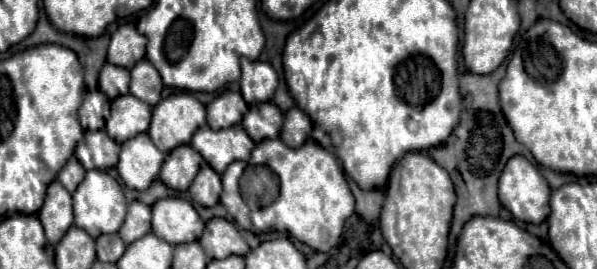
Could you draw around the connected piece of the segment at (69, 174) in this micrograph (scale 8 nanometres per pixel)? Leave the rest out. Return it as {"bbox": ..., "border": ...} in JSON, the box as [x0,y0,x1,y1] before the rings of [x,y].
{"bbox":[57,156,85,192],"border":[[[71,156],[71,158],[67,160],[67,164],[61,168],[61,172],[57,174],[57,180],[59,180],[69,192],[75,192],[77,186],[79,186],[79,182],[83,180],[83,176],[85,176],[83,166],[79,164],[79,160],[77,160],[75,156]]]}

